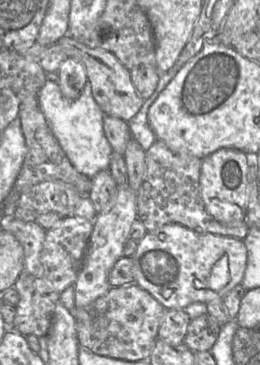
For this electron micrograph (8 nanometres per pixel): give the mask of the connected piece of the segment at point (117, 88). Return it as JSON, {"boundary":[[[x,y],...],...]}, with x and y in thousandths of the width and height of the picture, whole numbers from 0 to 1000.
{"boundary":[[[258,96],[200,123],[165,126],[135,115],[104,137],[62,142],[104,162],[150,167],[169,145],[219,140],[238,140],[258,156],[319,175],[335,219],[354,238],[354,263],[400,315],[492,334],[535,307],[554,274],[535,263],[504,225],[500,195],[431,145],[408,137],[335,129]]]}

